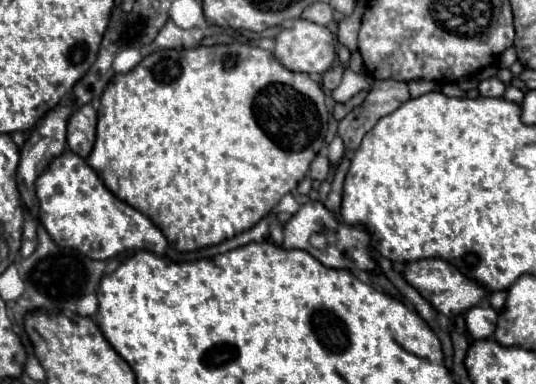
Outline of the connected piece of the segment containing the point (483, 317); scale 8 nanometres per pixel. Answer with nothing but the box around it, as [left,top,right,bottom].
[465,305,497,339]

